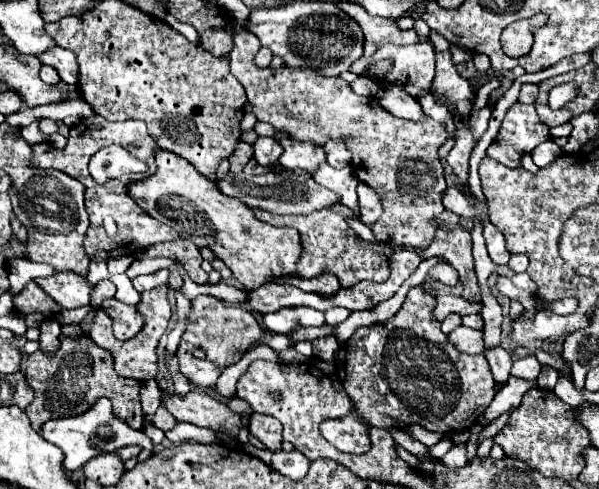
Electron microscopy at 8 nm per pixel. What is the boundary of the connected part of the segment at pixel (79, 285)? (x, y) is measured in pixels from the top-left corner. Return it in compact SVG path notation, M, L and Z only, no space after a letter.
M61 271L45 279L35 279L35 283L55 299L63 309L75 309L87 305L87 285L83 277L75 275L73 271Z

